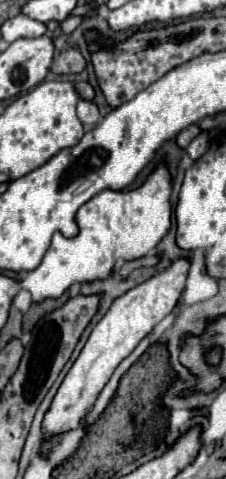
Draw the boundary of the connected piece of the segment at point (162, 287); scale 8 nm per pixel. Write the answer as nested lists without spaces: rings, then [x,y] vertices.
[[[185,258],[173,262],[169,270],[161,270],[155,276],[147,278],[145,282],[137,284],[129,292],[125,292],[121,298],[117,298],[109,312],[97,322],[93,328],[91,336],[87,338],[81,354],[73,362],[71,370],[67,372],[65,380],[61,382],[51,408],[45,412],[41,430],[43,430],[43,440],[51,440],[57,434],[65,434],[69,430],[75,430],[79,422],[87,416],[91,406],[95,404],[97,396],[109,382],[111,374],[115,368],[125,360],[137,344],[173,310],[177,304],[177,298],[181,296],[181,290],[185,288],[185,274],[189,272],[189,262]]]

